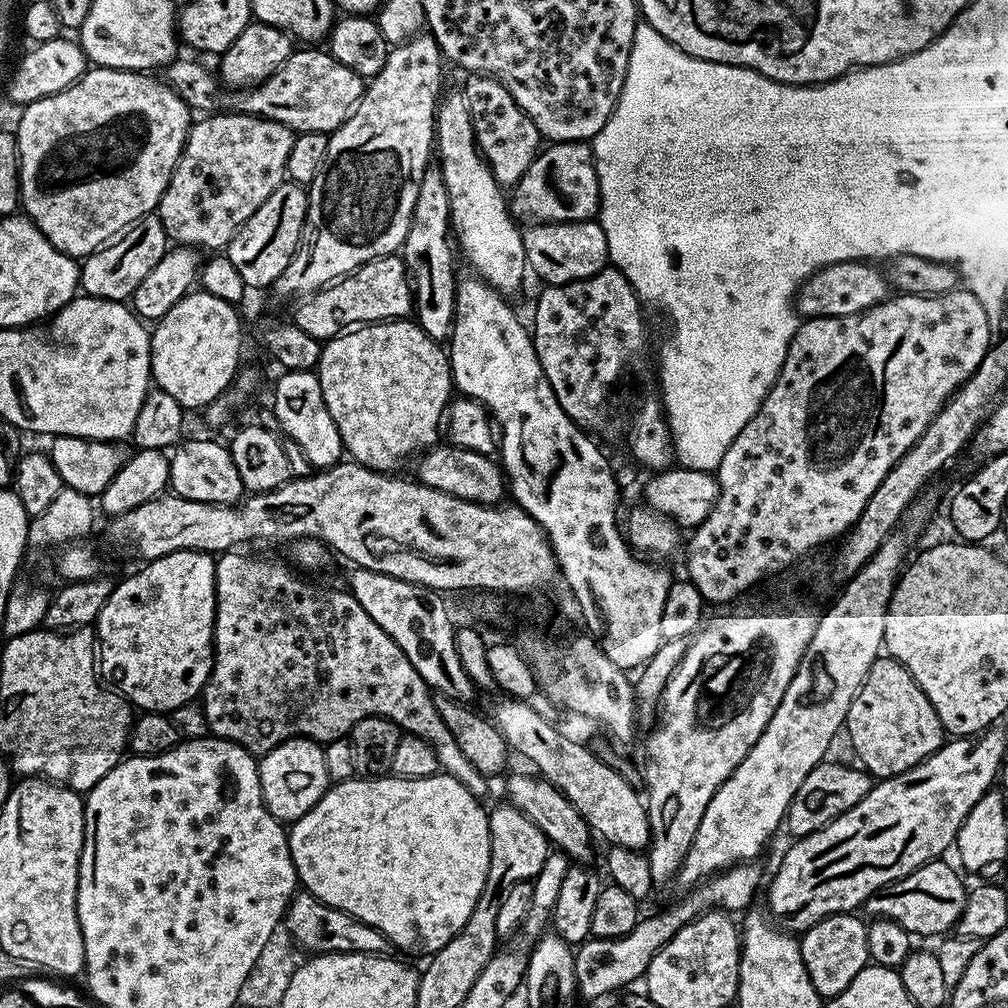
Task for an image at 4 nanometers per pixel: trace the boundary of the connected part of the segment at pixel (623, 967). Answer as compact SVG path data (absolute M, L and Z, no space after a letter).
M741 862L709 876L699 886L684 894L673 908L668 908L657 916L645 915L640 923L634 926L634 930L630 930L630 934L620 936L616 940L595 938L585 940L574 952L576 987L579 995L583 999L585 996L588 1000L596 1000L599 996L614 991L615 988L624 988L627 984L634 983L639 976L641 979L647 973L656 951L666 946L666 942L670 942L670 938L674 938L674 934L678 934L682 926L686 926L702 913L720 909L732 914L740 911L743 913L760 888L760 872L755 868L756 866L752 862Z

